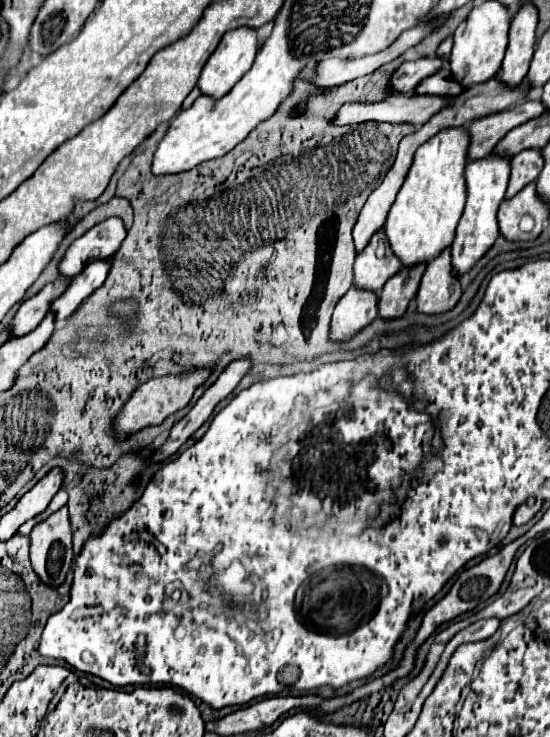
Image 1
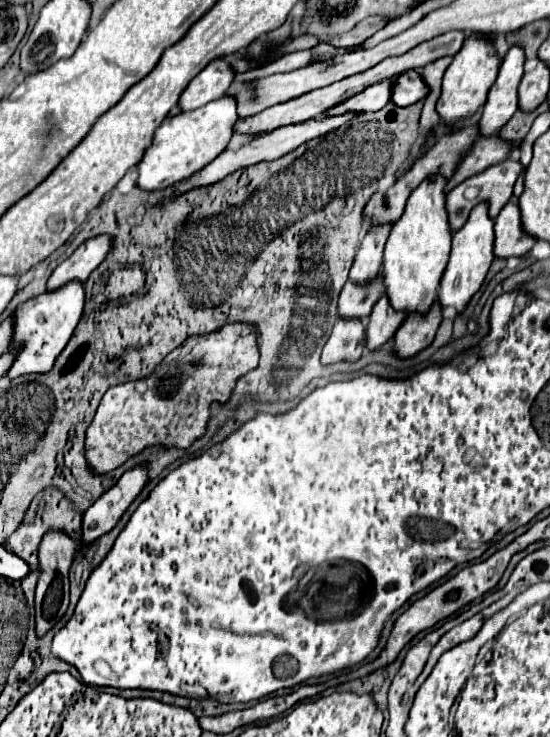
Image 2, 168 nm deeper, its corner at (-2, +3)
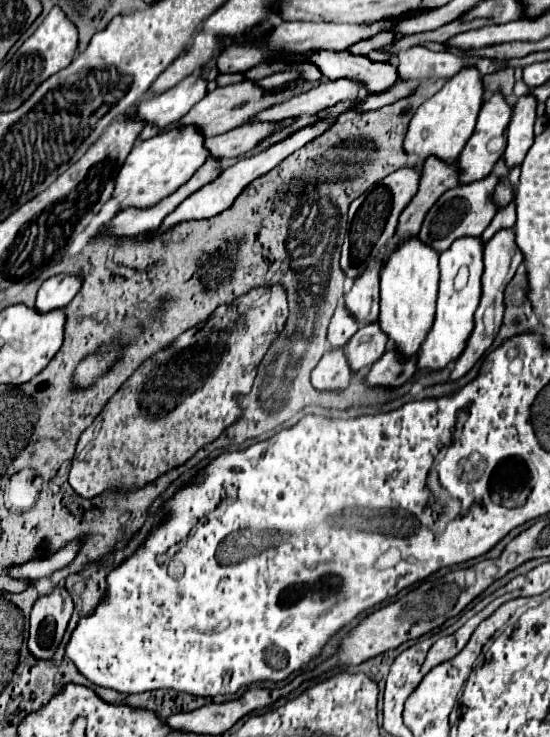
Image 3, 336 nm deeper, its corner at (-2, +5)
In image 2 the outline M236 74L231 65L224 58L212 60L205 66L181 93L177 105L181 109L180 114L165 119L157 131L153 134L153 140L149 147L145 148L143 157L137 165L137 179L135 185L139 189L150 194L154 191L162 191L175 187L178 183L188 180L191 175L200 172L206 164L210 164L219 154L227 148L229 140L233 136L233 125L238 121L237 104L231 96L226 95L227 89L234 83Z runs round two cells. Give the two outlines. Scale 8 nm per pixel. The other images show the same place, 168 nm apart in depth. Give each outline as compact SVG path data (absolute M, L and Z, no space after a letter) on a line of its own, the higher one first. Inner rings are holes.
M224 58L212 60L205 66L181 93L177 105L181 112L190 112L202 108L226 96L227 89L234 83L236 74Z
M222 96L218 100L209 102L202 108L190 112L183 112L165 119L157 131L153 134L153 140L149 147L145 148L143 157L137 165L137 179L135 185L139 189L150 194L154 191L162 191L175 187L178 183L188 180L191 175L200 172L206 164L210 164L219 154L227 148L229 140L233 136L233 125L238 121L237 104L231 96Z

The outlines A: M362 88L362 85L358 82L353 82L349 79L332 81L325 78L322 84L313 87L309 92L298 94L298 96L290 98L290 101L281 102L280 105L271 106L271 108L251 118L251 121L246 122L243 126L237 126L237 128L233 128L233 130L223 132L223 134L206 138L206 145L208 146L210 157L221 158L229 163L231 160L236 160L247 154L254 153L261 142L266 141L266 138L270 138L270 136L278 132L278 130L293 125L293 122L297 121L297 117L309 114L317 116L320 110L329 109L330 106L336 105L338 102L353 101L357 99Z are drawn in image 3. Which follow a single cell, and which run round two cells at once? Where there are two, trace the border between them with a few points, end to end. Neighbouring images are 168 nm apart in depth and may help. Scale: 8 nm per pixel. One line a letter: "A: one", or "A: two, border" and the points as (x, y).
A: two, border (296, 117), (285, 117), (280, 120), (251, 121)

